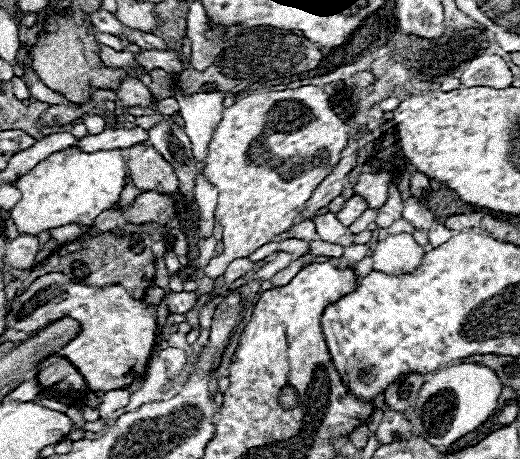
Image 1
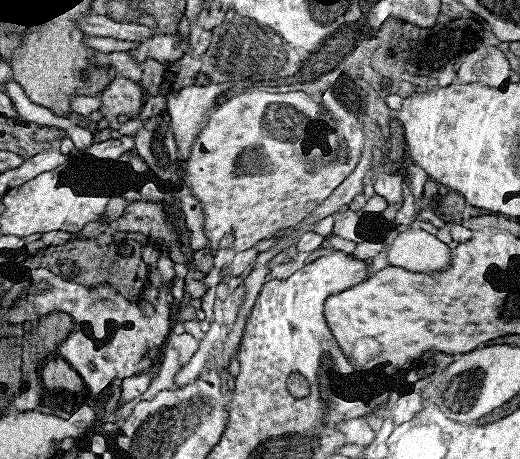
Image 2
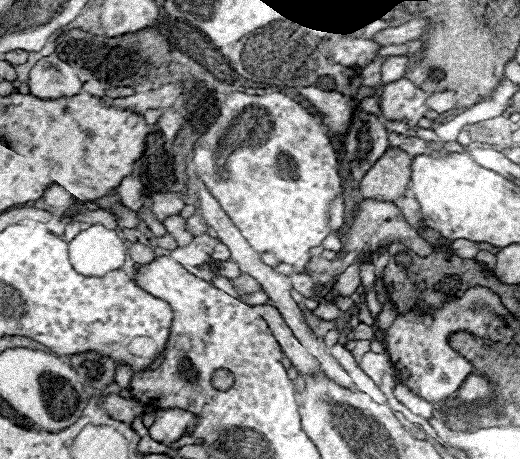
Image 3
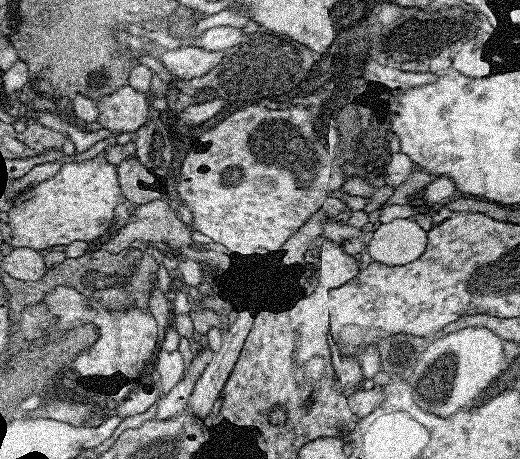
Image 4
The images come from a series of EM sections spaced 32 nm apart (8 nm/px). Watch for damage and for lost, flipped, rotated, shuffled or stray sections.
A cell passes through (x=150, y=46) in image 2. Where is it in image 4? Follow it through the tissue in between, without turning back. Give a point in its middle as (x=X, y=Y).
(x=187, y=63)

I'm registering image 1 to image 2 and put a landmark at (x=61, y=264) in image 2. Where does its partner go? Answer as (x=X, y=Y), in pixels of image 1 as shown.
(x=74, y=269)

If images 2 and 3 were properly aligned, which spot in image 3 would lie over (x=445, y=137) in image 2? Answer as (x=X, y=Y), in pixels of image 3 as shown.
(x=94, y=147)

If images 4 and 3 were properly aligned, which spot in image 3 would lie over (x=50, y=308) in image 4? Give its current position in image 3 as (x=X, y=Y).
(x=493, y=314)

